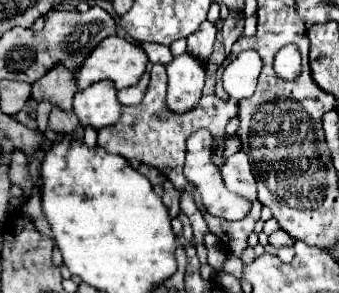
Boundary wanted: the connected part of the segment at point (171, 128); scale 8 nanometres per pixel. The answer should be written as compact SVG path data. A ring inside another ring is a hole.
M156 64L150 72L150 86L144 100L138 106L122 108L120 122L114 126L102 128L98 132L98 144L106 148L110 154L120 154L124 158L134 158L146 166L158 168L176 188L186 188L190 182L186 180L184 168L184 154L186 154L186 138L194 134L198 128L206 128L212 134L224 134L226 124L230 118L238 114L236 100L220 100L218 96L202 96L198 106L186 114L172 114L166 110L166 68Z

